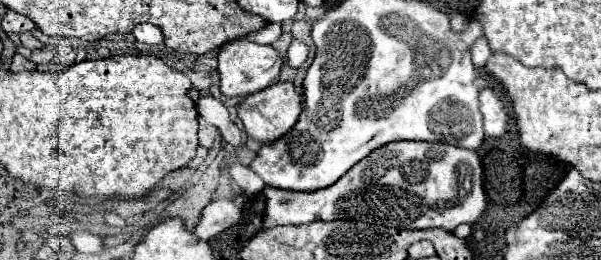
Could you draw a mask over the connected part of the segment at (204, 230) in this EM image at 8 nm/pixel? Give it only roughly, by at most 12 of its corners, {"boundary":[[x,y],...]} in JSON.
{"boundary":[[214,200],[202,210],[192,232],[208,242],[236,220],[232,200]]}

